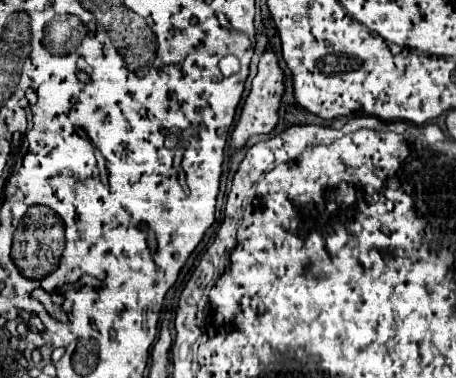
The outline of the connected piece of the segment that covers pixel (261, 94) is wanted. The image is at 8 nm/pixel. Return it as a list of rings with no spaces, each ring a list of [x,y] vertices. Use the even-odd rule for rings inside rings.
[[[268,44],[264,54],[260,56],[260,62],[258,62],[258,74],[256,78],[252,80],[252,90],[246,98],[246,104],[242,108],[242,116],[232,132],[232,140],[230,140],[230,154],[244,148],[246,140],[250,136],[256,136],[256,134],[270,134],[276,124],[278,124],[278,110],[280,110],[280,100],[282,100],[282,94],[284,94],[284,72],[282,68],[278,66],[278,58],[272,50],[272,46]]]

